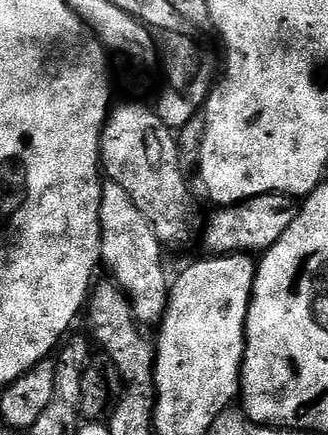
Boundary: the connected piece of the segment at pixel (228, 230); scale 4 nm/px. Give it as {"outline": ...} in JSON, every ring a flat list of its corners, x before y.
{"outline":[[262,194,247,202,236,202,234,206,221,206,211,219,206,219,201,230,201,242,211,256,266,252,293,224,299,214,300,203,289,194]]}

